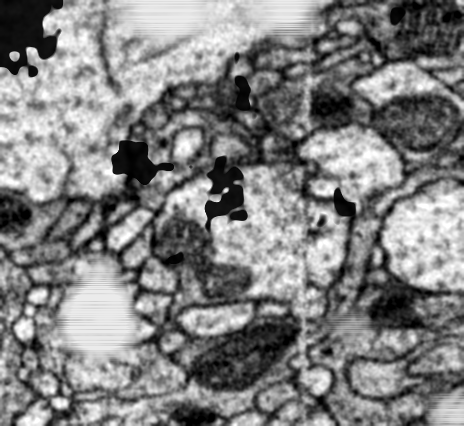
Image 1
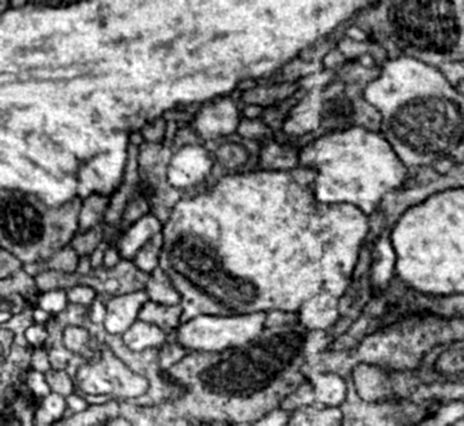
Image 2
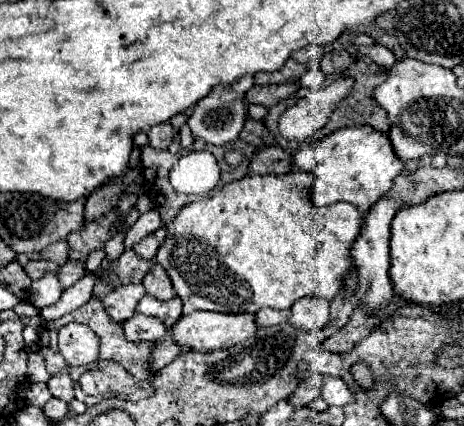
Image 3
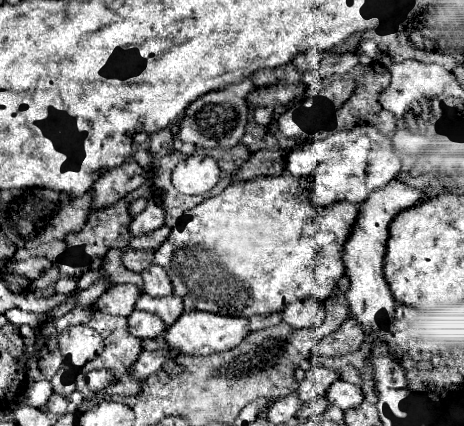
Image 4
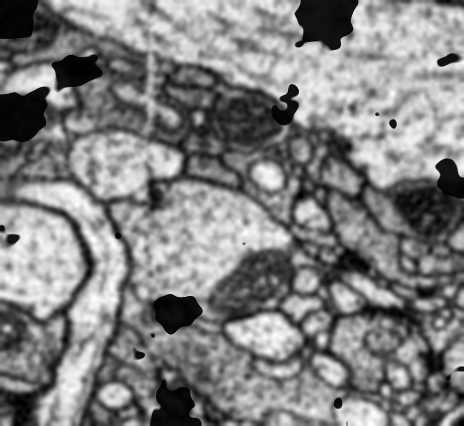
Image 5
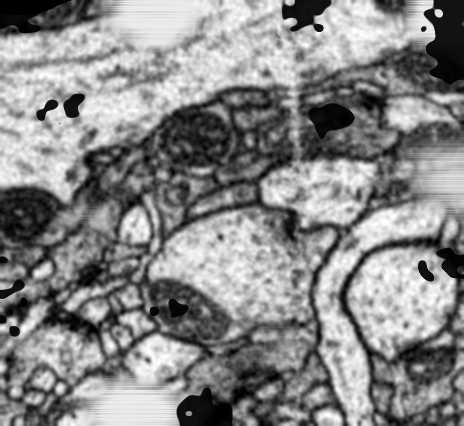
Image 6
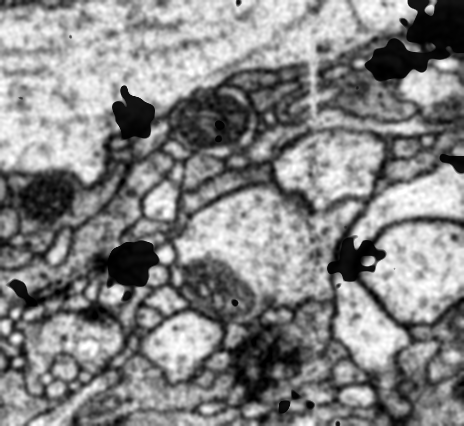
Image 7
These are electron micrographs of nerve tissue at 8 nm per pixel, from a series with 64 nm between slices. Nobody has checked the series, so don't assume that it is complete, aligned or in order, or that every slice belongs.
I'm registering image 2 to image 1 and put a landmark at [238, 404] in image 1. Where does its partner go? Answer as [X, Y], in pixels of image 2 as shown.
[250, 412]

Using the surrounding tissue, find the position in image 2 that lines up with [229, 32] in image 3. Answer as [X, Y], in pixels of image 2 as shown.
[226, 41]

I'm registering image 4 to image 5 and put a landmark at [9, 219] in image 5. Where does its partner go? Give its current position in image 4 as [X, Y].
[454, 219]

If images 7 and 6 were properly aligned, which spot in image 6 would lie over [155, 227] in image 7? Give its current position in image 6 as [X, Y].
[132, 246]

